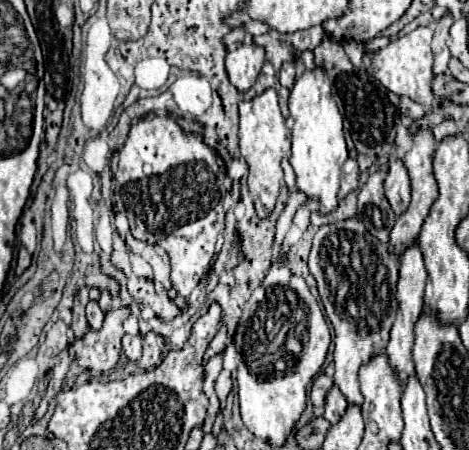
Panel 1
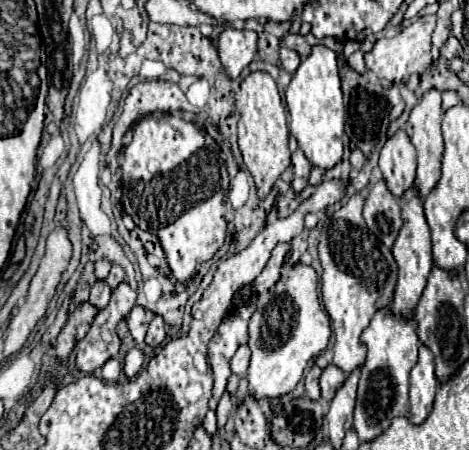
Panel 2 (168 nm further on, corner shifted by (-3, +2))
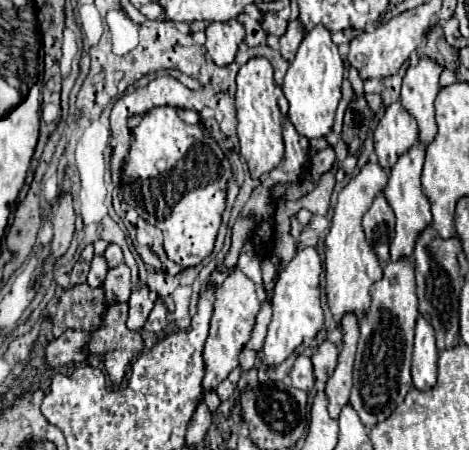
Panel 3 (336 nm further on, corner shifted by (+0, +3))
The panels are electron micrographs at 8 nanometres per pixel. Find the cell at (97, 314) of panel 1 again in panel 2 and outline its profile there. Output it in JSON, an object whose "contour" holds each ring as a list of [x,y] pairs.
{"contour":[[[96,281],[96,285],[90,291],[90,305],[102,311],[104,307],[108,307],[108,301],[110,301],[110,287],[106,285],[106,281]]]}

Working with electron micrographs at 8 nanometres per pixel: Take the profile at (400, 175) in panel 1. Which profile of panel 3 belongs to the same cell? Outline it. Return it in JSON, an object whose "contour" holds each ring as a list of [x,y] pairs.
{"contour":[[[393,102],[391,106],[387,106],[383,118],[375,128],[375,152],[381,166],[391,170],[397,158],[407,152],[409,146],[417,142],[417,138],[417,122],[401,106],[401,102]]]}

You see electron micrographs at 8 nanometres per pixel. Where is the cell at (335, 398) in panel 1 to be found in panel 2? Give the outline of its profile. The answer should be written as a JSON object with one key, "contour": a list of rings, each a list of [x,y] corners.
{"contour":[[[328,365],[324,371],[322,371],[322,377],[320,377],[320,389],[322,389],[322,399],[326,399],[328,403],[332,401],[332,395],[344,385],[344,373],[334,367],[334,365]]]}

